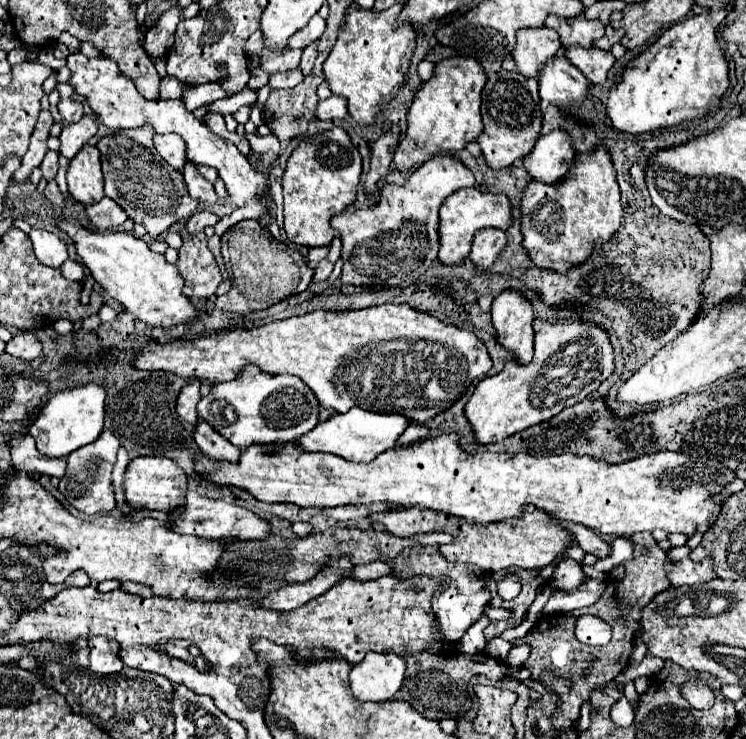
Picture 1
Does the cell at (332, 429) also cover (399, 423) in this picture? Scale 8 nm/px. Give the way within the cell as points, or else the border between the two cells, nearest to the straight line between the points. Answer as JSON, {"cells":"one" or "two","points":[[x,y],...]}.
{"cells":"one","points":[[365,429]]}

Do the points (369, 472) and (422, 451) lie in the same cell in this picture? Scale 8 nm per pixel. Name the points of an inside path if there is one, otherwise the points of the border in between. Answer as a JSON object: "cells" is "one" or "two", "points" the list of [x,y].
{"cells":"one","points":[[396,470]]}

